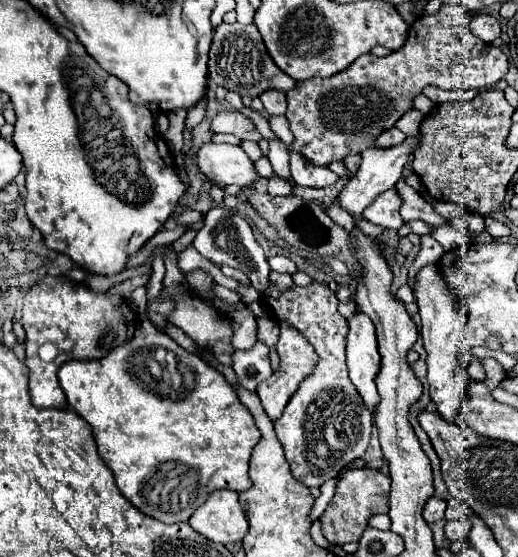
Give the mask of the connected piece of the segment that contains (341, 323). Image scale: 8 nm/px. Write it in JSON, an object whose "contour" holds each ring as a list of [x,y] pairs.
{"contour":[[[316,279],[306,287],[294,285],[288,291],[280,291],[270,283],[260,301],[264,301],[268,313],[278,323],[282,321],[298,329],[318,355],[314,371],[300,383],[288,401],[282,419],[274,423],[274,429],[284,447],[292,475],[306,487],[320,487],[324,481],[334,479],[354,459],[364,457],[372,433],[372,411],[364,405],[346,369],[344,333],[348,333],[348,325],[336,309],[336,295]]]}

